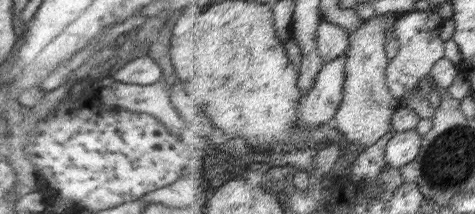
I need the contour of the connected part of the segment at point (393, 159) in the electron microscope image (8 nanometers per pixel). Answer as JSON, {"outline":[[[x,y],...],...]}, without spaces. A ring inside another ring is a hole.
{"outline":[[[418,128],[393,133],[386,150],[387,164],[399,169],[414,162],[422,152],[424,137]]]}

